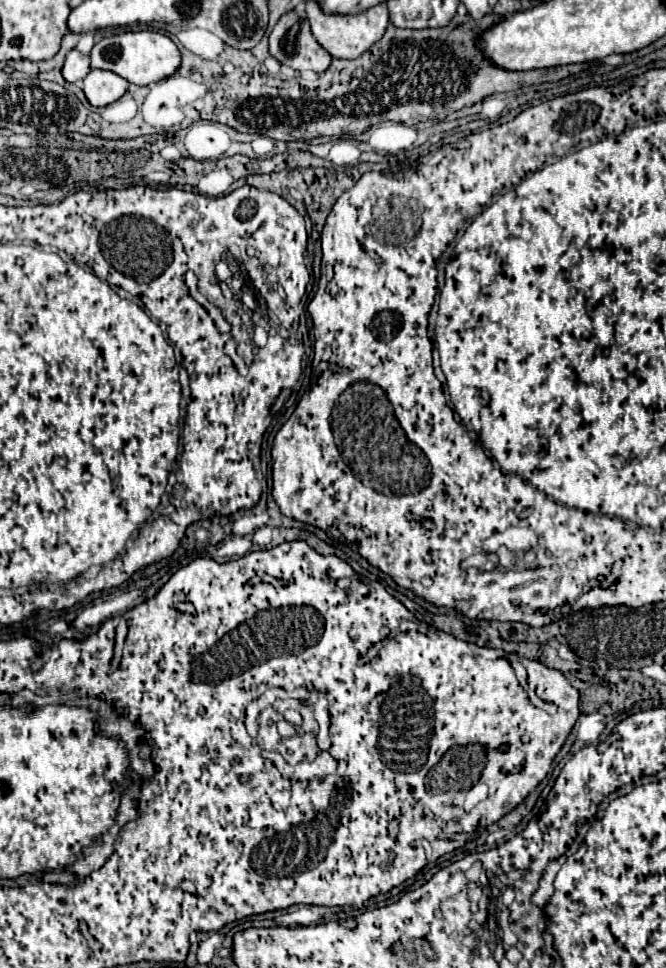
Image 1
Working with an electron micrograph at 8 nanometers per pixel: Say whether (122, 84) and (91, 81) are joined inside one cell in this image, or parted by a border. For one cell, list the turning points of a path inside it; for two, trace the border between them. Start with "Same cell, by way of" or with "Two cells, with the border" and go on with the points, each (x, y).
Same cell, by way of (107, 78)

